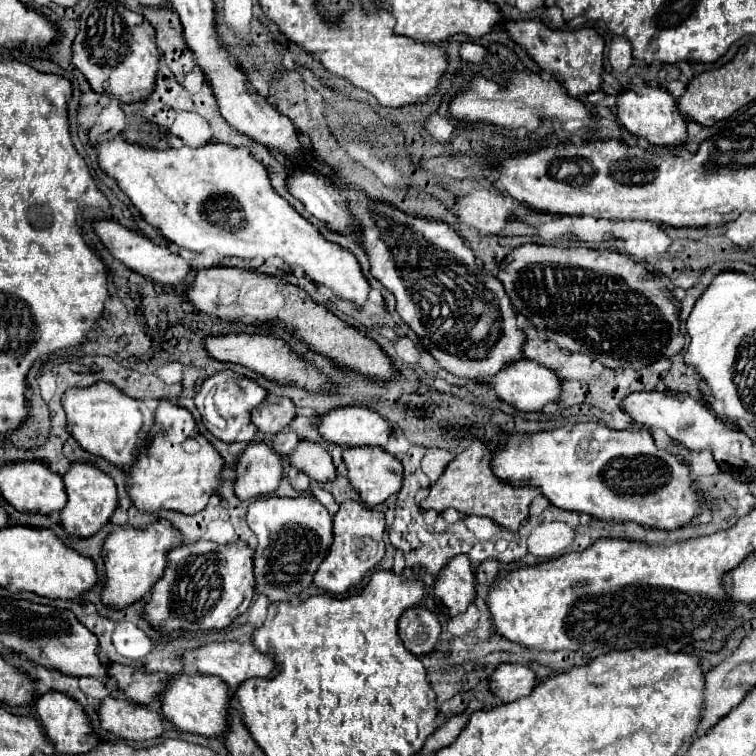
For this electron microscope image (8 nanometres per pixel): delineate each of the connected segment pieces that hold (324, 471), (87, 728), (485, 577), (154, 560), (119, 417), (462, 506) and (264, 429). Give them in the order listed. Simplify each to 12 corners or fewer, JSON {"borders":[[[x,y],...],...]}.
{"borders":[[[301,441],[287,459],[319,483],[335,477],[331,455]],[[51,691],[33,705],[61,755],[99,743],[75,699]],[[489,559],[475,567],[475,579],[491,585],[499,573],[497,561]],[[165,519],[115,527],[101,601],[123,609],[161,579],[181,537]],[[113,383],[61,399],[71,437],[121,469],[153,413]],[[473,439],[421,507],[489,517],[517,531],[541,491],[509,487]],[[267,395],[253,425],[261,433],[281,433],[295,419],[287,397]]]}

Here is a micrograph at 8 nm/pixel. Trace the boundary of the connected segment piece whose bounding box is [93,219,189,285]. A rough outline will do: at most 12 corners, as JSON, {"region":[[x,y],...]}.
{"region":[[95,219],[115,259],[155,283],[179,285],[189,265],[167,247]]}

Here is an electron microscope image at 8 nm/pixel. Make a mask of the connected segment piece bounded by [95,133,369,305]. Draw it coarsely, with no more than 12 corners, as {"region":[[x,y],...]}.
{"region":[[97,137],[99,167],[177,247],[279,255],[357,305],[355,255],[251,149]]}

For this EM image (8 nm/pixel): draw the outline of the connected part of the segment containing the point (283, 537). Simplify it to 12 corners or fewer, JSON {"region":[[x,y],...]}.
{"region":[[259,497],[255,589],[291,601],[333,541],[315,497]]}

